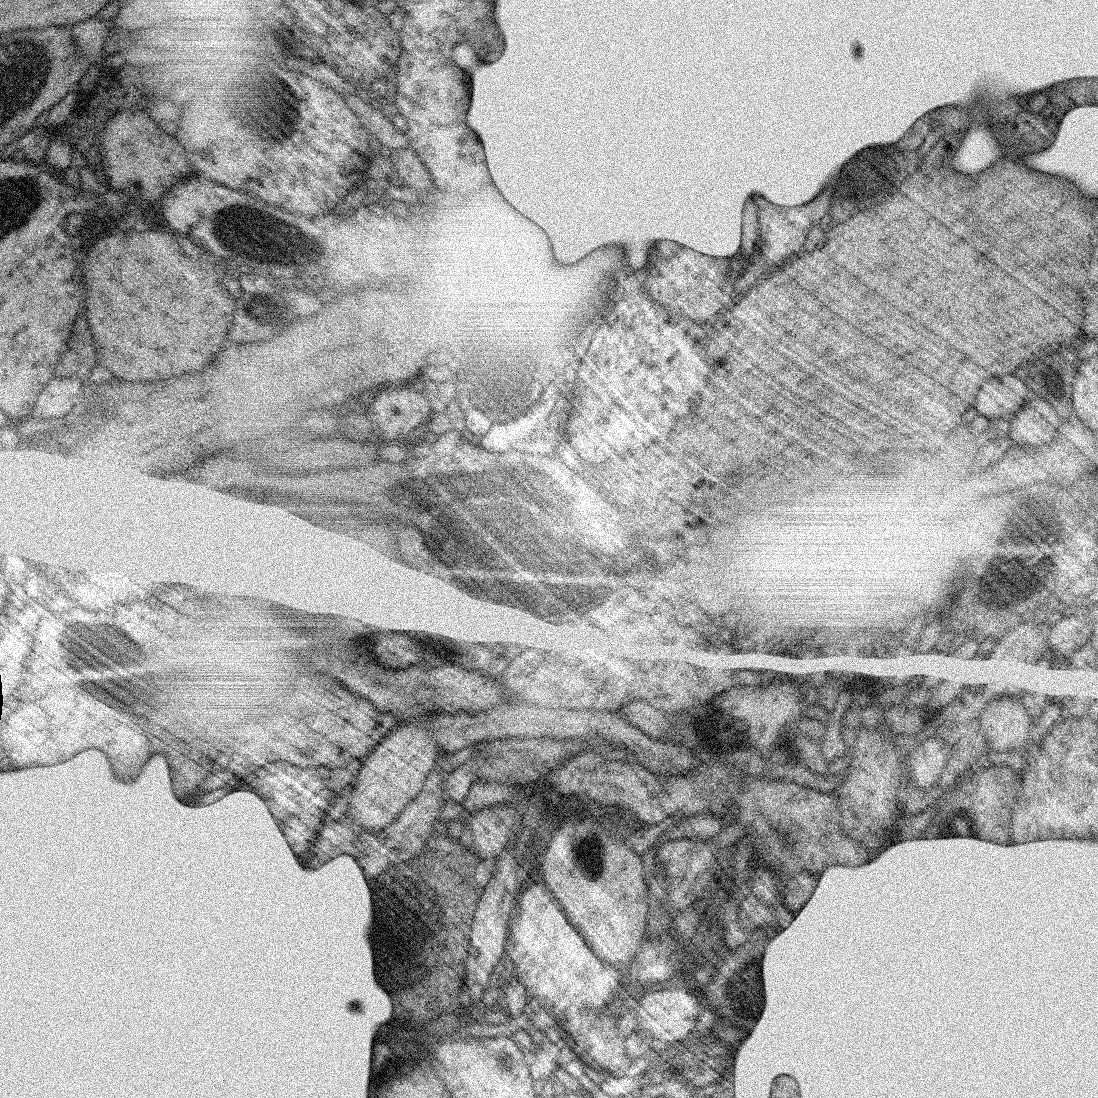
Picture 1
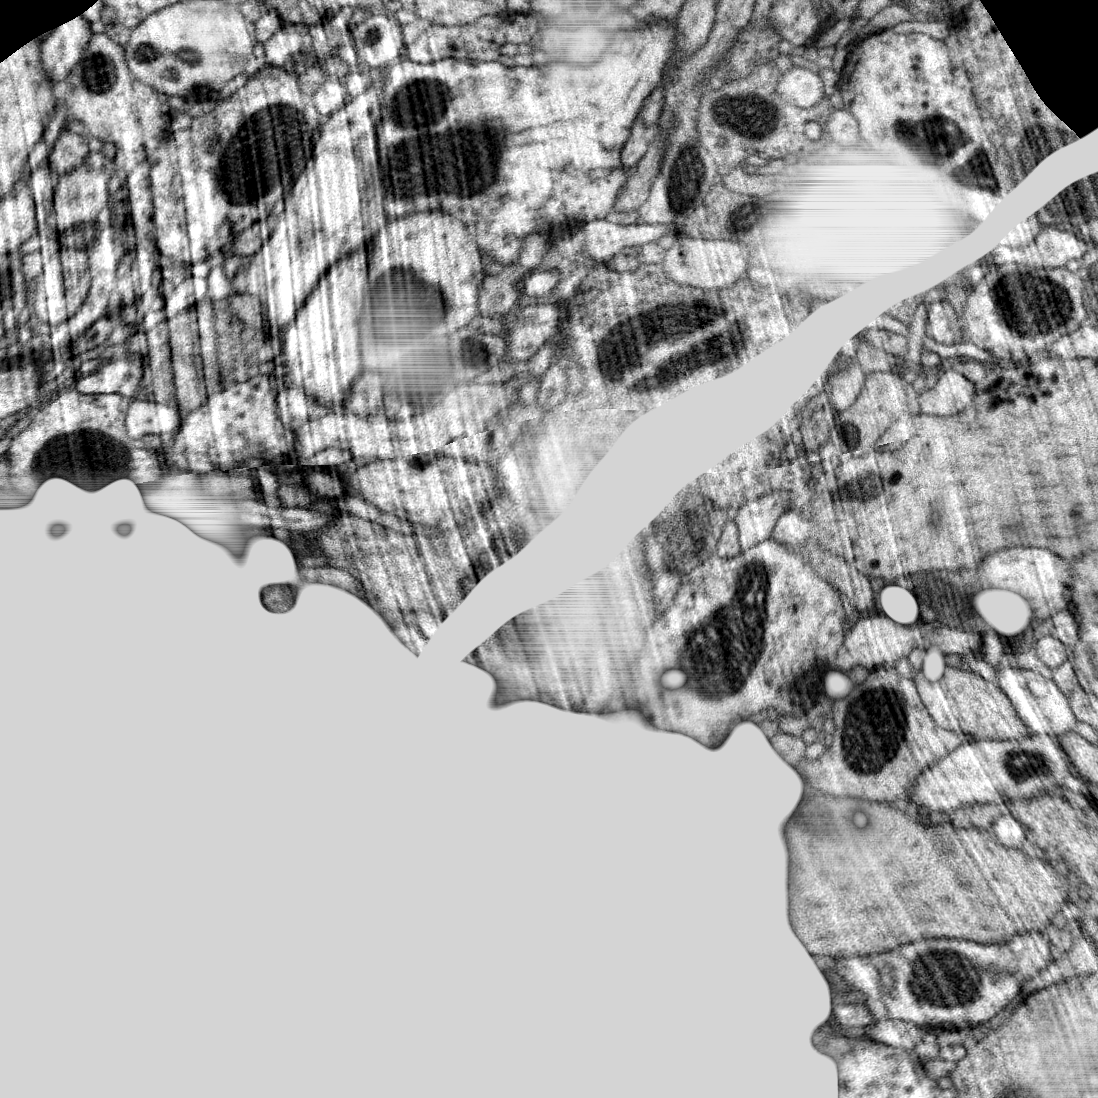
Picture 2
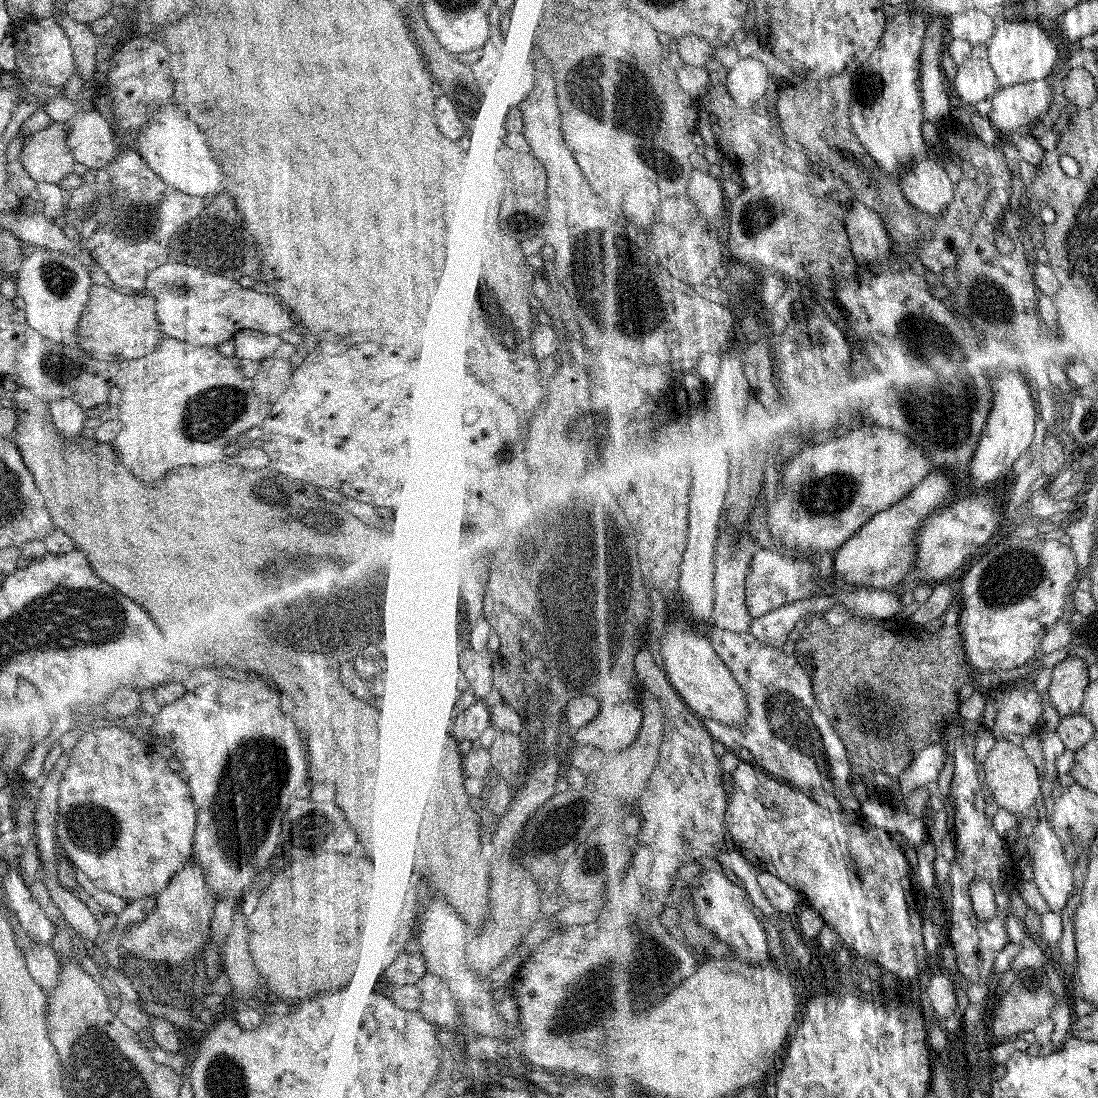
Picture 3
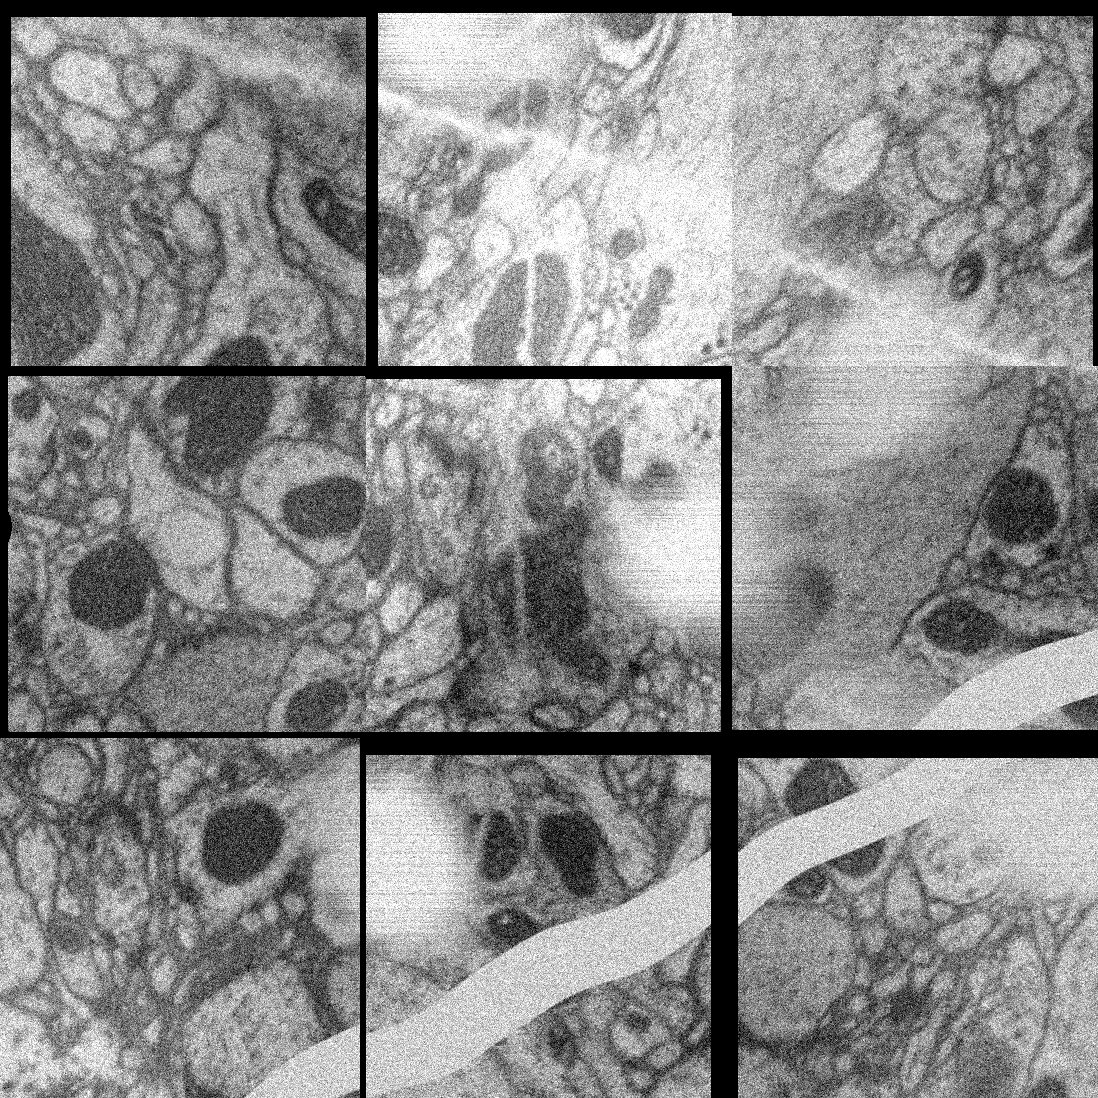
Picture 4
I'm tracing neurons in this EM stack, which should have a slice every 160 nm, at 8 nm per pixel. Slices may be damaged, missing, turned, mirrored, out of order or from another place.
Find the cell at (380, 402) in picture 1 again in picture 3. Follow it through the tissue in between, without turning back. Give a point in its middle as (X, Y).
(472, 721)

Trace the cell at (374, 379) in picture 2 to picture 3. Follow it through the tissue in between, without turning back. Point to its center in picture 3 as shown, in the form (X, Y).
(771, 581)

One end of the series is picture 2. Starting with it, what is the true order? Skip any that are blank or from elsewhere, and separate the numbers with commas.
2, 4, 3, 1

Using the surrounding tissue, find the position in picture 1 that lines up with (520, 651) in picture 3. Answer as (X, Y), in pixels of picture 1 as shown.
(474, 476)

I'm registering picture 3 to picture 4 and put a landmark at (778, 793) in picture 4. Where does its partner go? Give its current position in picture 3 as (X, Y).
(315, 765)

